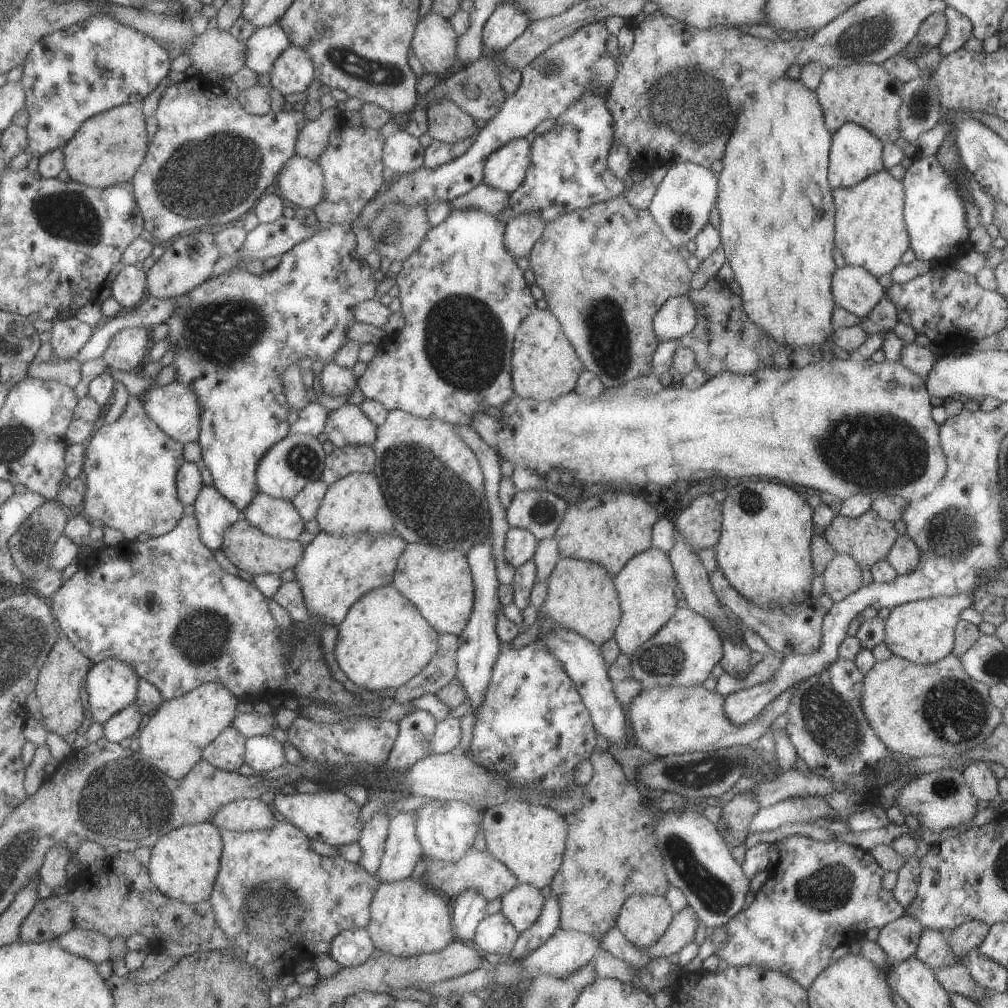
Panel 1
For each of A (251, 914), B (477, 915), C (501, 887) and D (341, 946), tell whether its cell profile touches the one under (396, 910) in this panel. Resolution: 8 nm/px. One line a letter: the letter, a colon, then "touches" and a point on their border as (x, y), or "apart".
A: touches (368, 905)
B: touches (451, 928)
C: touches (438, 891)
D: touches (369, 938)

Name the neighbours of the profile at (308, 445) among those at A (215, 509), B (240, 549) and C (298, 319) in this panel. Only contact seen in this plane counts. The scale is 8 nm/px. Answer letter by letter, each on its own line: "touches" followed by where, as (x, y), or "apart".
A: apart
B: apart
C: touches (259, 458)

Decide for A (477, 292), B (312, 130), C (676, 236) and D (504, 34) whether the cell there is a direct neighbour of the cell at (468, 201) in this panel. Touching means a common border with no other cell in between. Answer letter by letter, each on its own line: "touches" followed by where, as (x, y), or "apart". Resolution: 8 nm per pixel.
A: touches (474, 209)
B: apart
C: apart
D: apart

